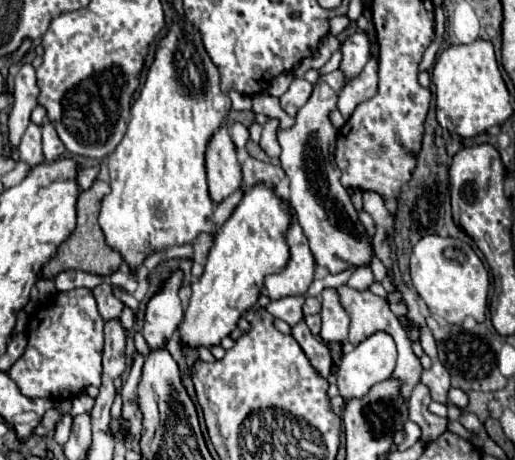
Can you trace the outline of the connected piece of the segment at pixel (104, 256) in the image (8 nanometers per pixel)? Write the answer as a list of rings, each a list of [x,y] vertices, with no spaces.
[[[99,179],[93,183],[93,187],[89,191],[81,191],[79,201],[77,201],[77,229],[59,247],[57,257],[51,263],[47,263],[47,267],[43,267],[41,279],[55,279],[57,273],[69,271],[69,269],[85,271],[85,273],[93,273],[93,275],[101,275],[101,277],[109,277],[111,273],[115,273],[121,267],[121,263],[123,263],[121,255],[107,247],[107,243],[103,239],[103,233],[101,233],[101,227],[97,223],[99,209],[101,209],[101,199],[107,195],[107,191],[109,191],[109,185],[105,181],[99,181]]]

